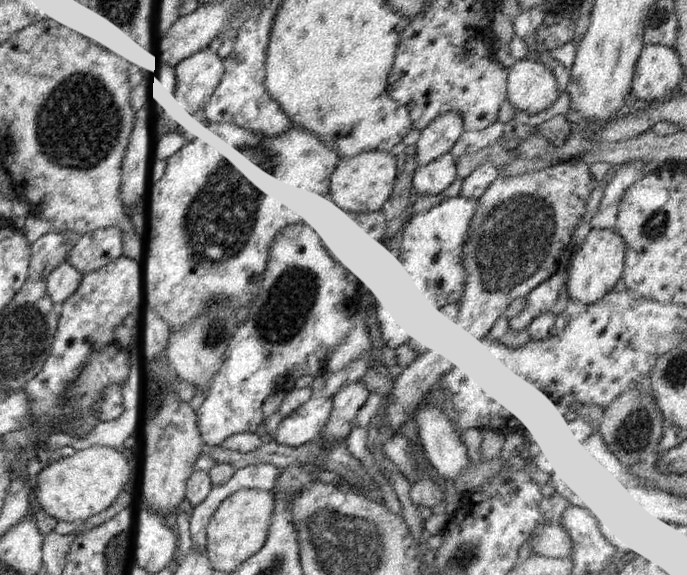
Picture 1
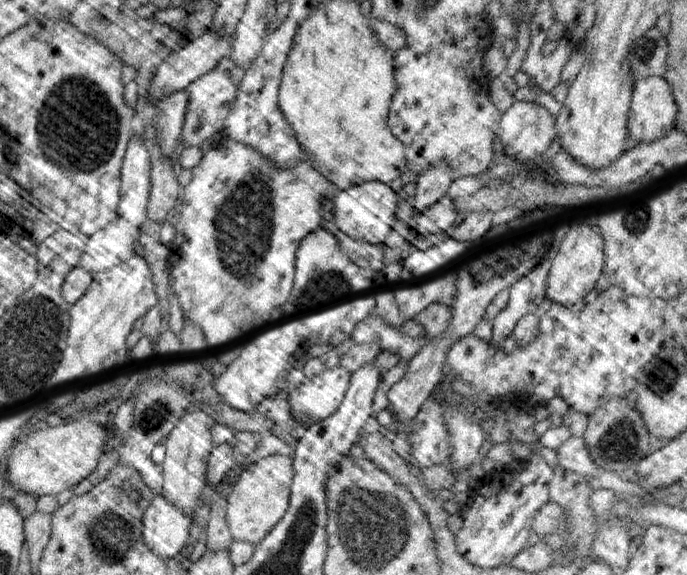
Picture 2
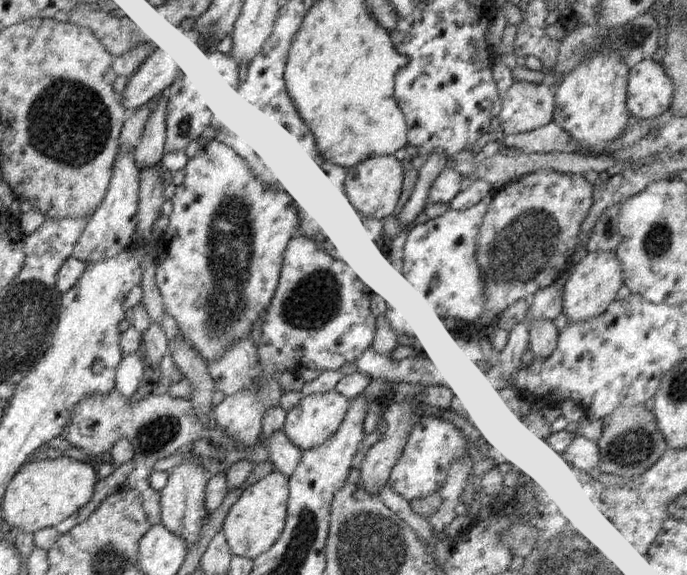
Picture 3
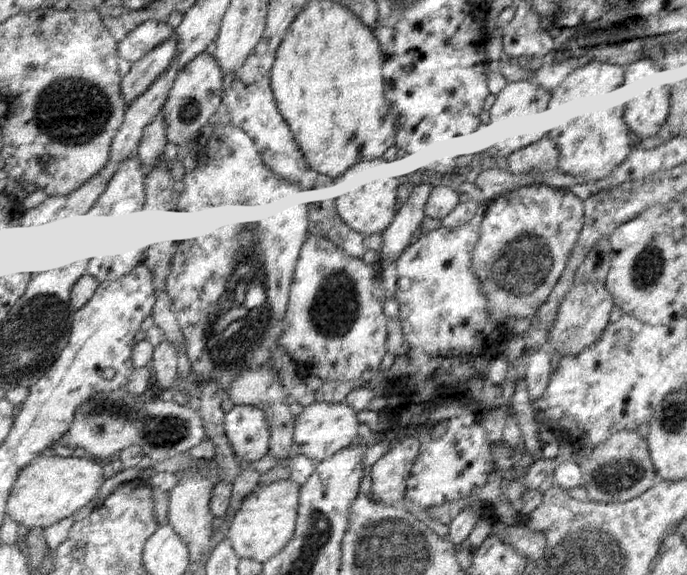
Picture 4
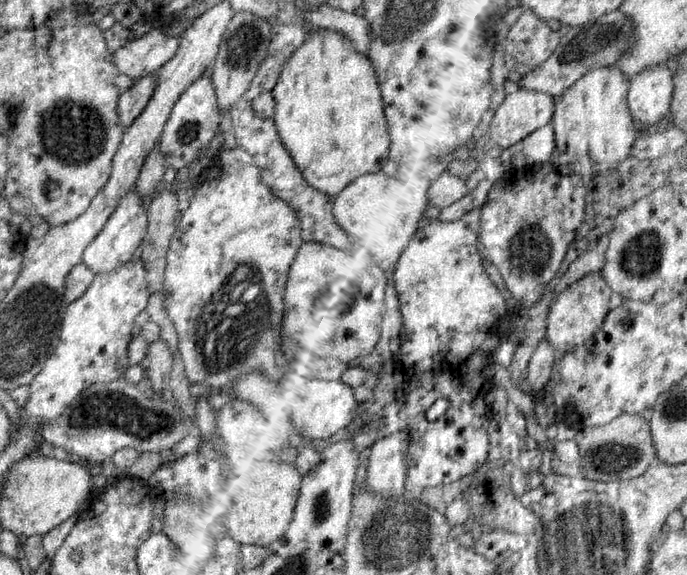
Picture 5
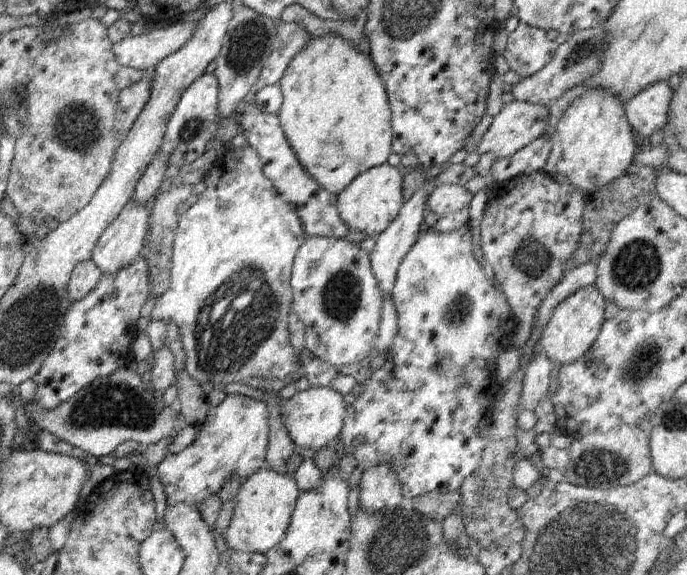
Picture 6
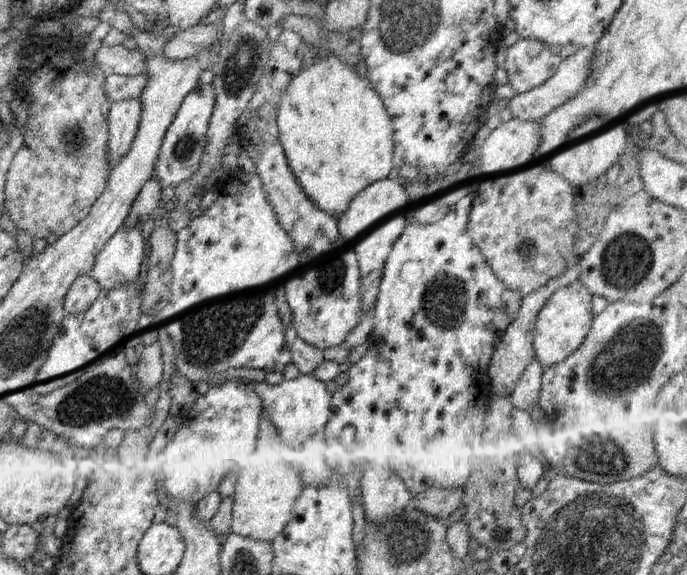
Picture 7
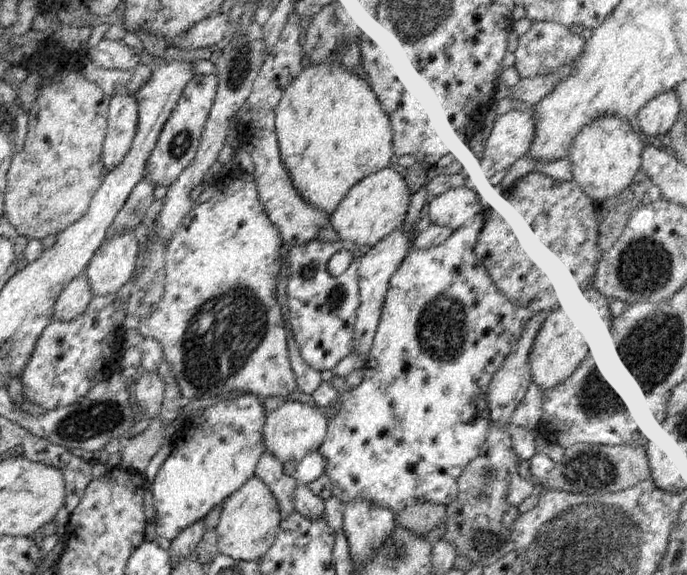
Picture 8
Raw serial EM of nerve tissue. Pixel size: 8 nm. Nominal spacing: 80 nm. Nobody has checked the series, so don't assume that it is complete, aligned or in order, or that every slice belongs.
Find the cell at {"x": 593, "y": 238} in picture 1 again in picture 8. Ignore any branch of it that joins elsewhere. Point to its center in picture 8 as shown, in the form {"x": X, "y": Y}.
{"x": 564, "y": 343}

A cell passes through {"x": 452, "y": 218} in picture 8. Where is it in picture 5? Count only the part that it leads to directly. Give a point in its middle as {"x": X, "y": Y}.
{"x": 449, "y": 189}

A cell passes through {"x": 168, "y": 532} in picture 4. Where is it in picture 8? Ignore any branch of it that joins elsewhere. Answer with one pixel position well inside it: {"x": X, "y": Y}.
{"x": 147, "y": 572}

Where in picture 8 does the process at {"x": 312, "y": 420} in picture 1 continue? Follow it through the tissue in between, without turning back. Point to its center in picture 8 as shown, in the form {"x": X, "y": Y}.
{"x": 294, "y": 430}

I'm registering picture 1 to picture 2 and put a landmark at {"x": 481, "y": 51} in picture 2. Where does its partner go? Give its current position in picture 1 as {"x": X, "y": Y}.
{"x": 490, "y": 14}

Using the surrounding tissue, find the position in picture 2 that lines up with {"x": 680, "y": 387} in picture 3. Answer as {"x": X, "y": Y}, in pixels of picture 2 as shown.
{"x": 663, "y": 385}

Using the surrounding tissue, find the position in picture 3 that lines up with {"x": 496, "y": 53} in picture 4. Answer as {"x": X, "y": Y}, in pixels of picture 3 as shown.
{"x": 504, "y": 56}

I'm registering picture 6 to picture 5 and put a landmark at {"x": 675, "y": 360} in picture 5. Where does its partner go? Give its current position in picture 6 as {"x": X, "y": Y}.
{"x": 672, "y": 367}

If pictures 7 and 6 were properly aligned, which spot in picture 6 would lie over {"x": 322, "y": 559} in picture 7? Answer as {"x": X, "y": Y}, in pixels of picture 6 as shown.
{"x": 318, "y": 567}

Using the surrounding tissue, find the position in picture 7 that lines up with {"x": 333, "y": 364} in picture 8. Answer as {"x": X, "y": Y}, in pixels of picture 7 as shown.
{"x": 331, "y": 339}

